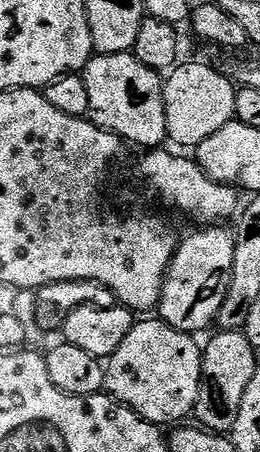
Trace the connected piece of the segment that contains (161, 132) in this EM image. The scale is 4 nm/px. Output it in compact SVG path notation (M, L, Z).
M131 52L109 54L108 56L95 54L82 68L81 75L85 82L85 90L89 90L87 116L92 124L96 124L98 128L103 128L107 132L112 132L128 145L144 144L144 149L147 150L158 149L162 145L159 143L168 139L167 123L165 122L165 98L163 97L165 80L156 69L142 64Z

